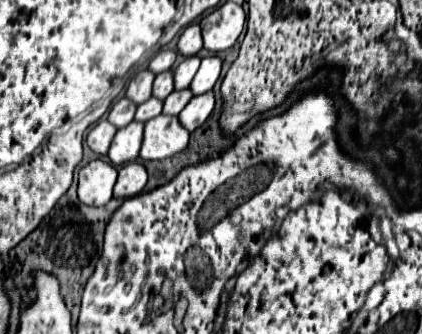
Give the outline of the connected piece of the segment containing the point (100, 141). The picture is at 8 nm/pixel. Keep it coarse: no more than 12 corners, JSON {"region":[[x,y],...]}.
{"region":[[107,119],[89,131],[87,145],[105,157],[117,133]]}

